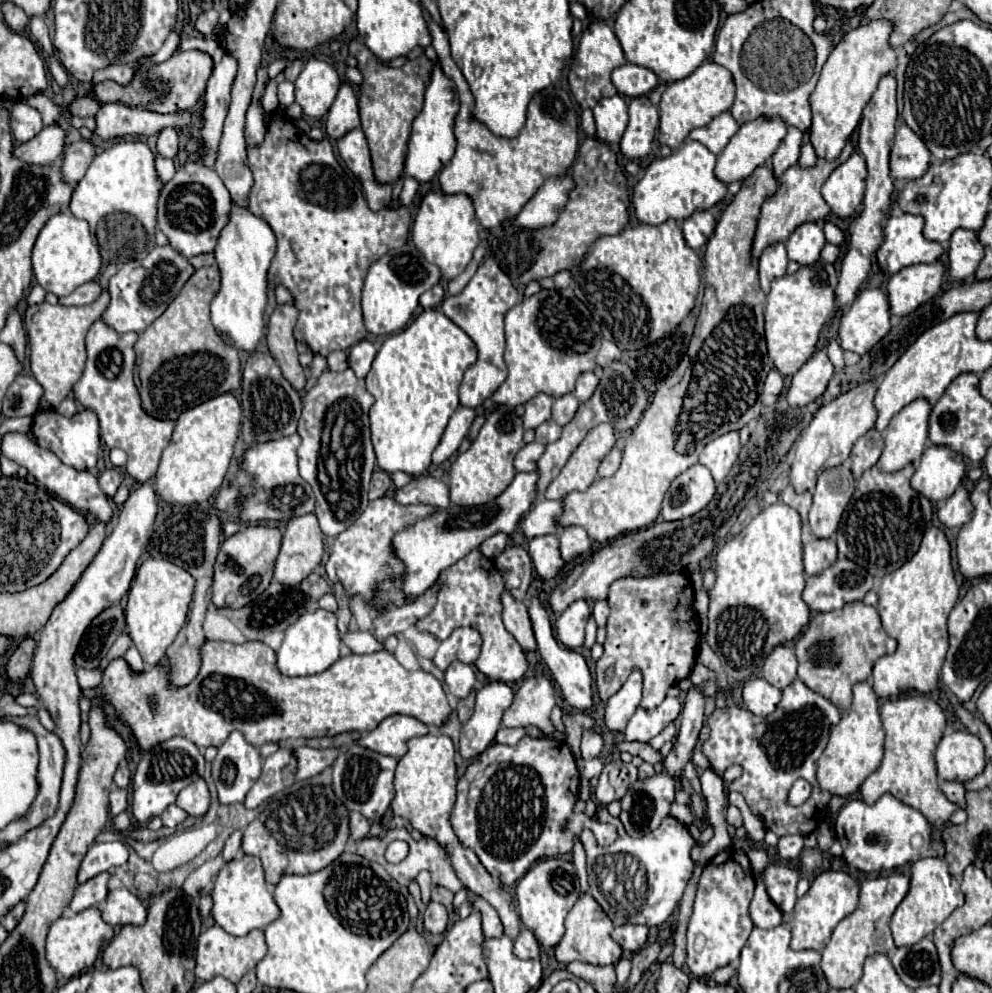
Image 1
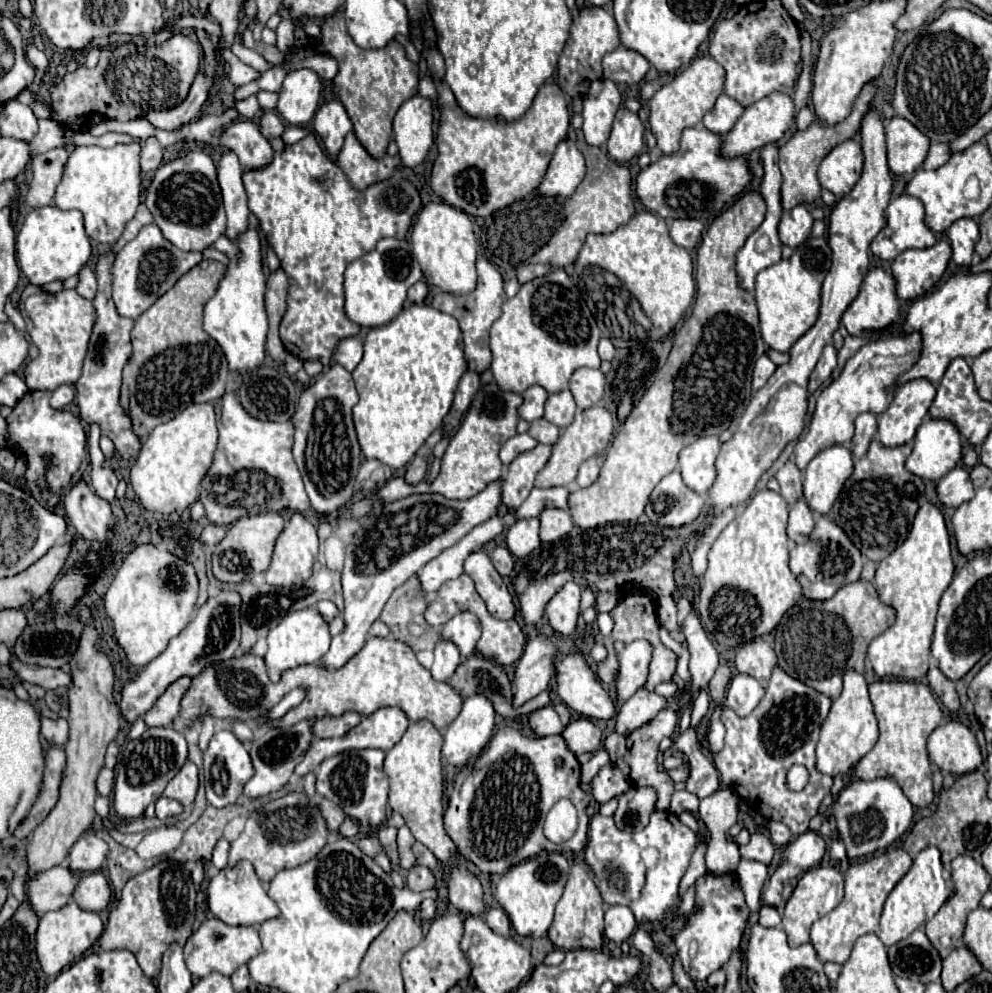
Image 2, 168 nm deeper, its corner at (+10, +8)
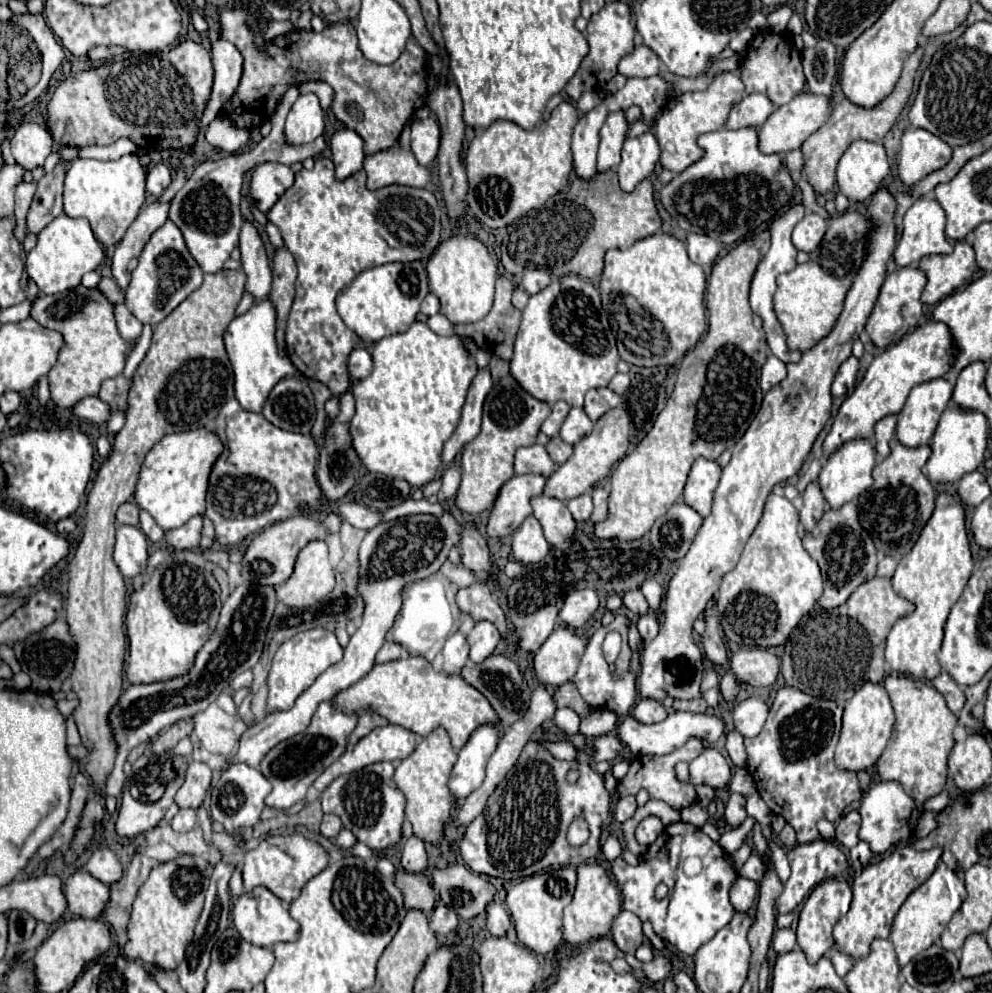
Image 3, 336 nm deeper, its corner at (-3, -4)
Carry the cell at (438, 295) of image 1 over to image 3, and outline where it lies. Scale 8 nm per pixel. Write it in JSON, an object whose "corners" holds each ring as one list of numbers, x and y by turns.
{"corners":[[429,293,429,295,423,299,423,303,421,303,421,313,425,313,425,315,437,315,437,313,439,313,439,299,437,299,433,293]]}

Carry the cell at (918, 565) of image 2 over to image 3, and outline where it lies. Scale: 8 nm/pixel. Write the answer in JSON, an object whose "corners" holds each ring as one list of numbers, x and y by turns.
{"corners":[[939,493,931,519,923,527,911,551,899,561,893,575,895,591,915,605,915,611,899,619,887,635,885,659,893,671,925,681,939,675,941,665,937,661,937,653,943,641,943,627,951,607,957,603,963,587,967,585,971,569,973,559,965,529,965,509,953,495]]}

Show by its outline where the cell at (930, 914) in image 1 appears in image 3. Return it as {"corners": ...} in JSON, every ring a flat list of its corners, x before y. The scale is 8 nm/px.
{"corners":[[939,861,935,873,905,899,905,903,893,919,889,939,895,945,895,953,901,967,905,967,915,955,919,955,921,951,929,949,933,943,939,941,941,931,949,923,951,915,961,907,965,897,967,891,963,881,943,861]]}

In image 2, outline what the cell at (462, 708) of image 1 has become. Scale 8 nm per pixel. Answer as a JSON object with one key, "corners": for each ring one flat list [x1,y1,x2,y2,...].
{"corners":[[482,655,468,657,448,683,462,697,484,693,484,697,488,697,494,703,496,713,502,717,506,717,512,709,510,707,512,691,504,669,490,659,484,659]]}

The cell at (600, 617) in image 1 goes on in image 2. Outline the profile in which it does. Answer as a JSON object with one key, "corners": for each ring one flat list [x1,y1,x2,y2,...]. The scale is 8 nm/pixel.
{"corners":[[598,593,598,597,596,597,596,609,608,613,610,609,614,609,616,601,618,601,618,593]]}

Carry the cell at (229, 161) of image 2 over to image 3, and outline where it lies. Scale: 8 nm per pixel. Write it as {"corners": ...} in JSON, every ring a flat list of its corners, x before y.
{"corners":[[245,221,241,229,241,263,243,271,247,273,245,291,253,295,253,303,261,303,269,297,271,291,271,269,265,255,265,247,261,243,261,237,253,223]]}

